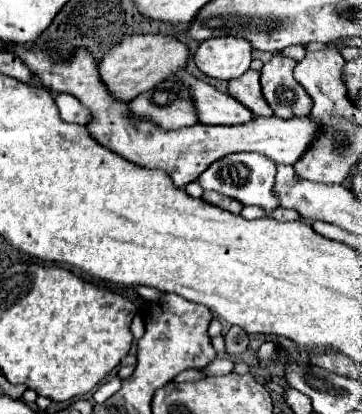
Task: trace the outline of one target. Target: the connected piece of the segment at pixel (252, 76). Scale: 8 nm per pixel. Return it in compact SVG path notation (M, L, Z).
M246 71L236 81L230 81L228 91L236 101L240 101L244 107L248 107L254 115L272 115L272 109L266 103L262 89L260 89L258 71Z

